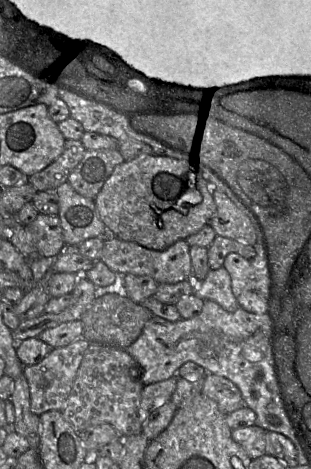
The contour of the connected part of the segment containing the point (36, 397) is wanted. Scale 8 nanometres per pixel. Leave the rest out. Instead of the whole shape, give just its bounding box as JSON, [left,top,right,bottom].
[23,337,89,416]

